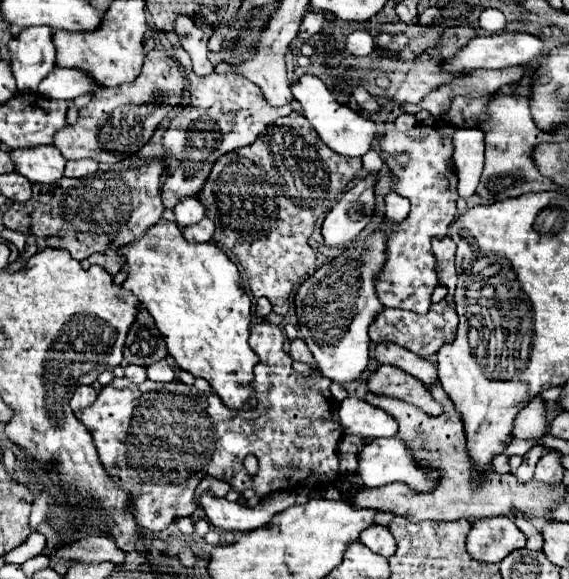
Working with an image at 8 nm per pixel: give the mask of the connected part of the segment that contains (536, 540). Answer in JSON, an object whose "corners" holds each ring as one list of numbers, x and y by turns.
{"corners":[[521,512,514,514,514,521,517,527,525,534,526,548,532,551,543,552,543,538,541,533,524,517]]}

